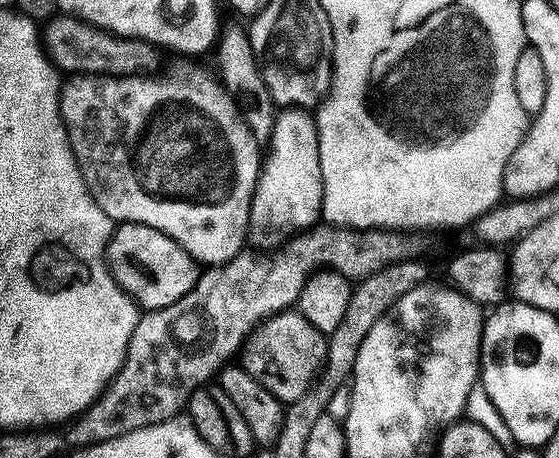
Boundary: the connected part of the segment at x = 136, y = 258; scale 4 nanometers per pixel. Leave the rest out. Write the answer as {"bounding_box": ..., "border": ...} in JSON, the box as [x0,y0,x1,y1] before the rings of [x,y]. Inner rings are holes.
{"bounding_box":[105,223,199,311],"border":[[[117,223],[109,236],[109,244],[105,246],[105,261],[114,281],[121,286],[121,290],[145,311],[163,309],[179,297],[186,295],[197,283],[199,265],[188,255],[175,240],[167,237],[159,229],[151,229],[151,225],[142,223]]]}

